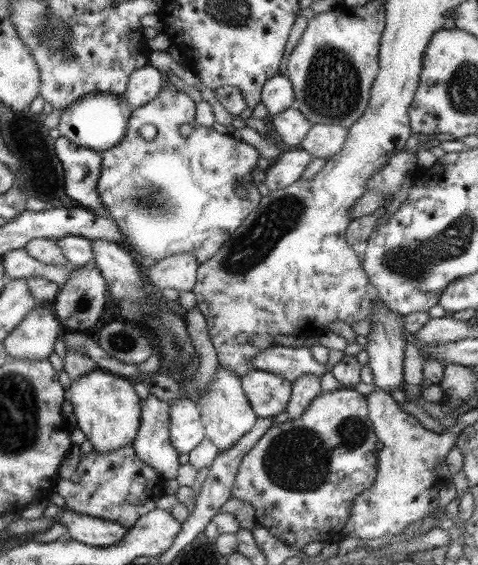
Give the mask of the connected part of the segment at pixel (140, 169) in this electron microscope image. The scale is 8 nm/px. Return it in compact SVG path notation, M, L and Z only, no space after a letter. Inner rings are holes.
M169 81L165 84L161 83L159 91L155 94L153 99L150 99L147 103L136 107L131 110L128 117L128 125L123 139L117 143L117 145L107 148L105 151L100 152L102 167L99 177L96 183L96 192L98 195L98 202L100 203L100 209L97 209L97 214L102 214L109 219L112 219L116 223L120 234L122 235L122 241L124 241L124 247L126 247L134 257L151 258L153 261L159 261L165 259L170 255L177 255L178 253L190 253L195 258L196 264L199 266L206 261L209 261L216 253L222 243L225 242L231 234L243 223L244 219L252 213L252 211L258 206L260 198L263 193L263 189L254 184L251 179L251 169L255 167L255 163L259 158L259 153L255 150L255 147L248 145L244 141L240 140L234 133L221 134L214 131L212 128L201 127L195 123L193 115L195 113L195 106L193 99L187 96L187 93L182 90L176 89ZM183 124L192 126L192 132L187 138L181 137L179 134L179 127ZM143 125L152 125L155 128L155 137L151 141L145 141L139 137L139 128ZM241 183L247 190L247 195L244 199L237 197L234 192L234 187Z

